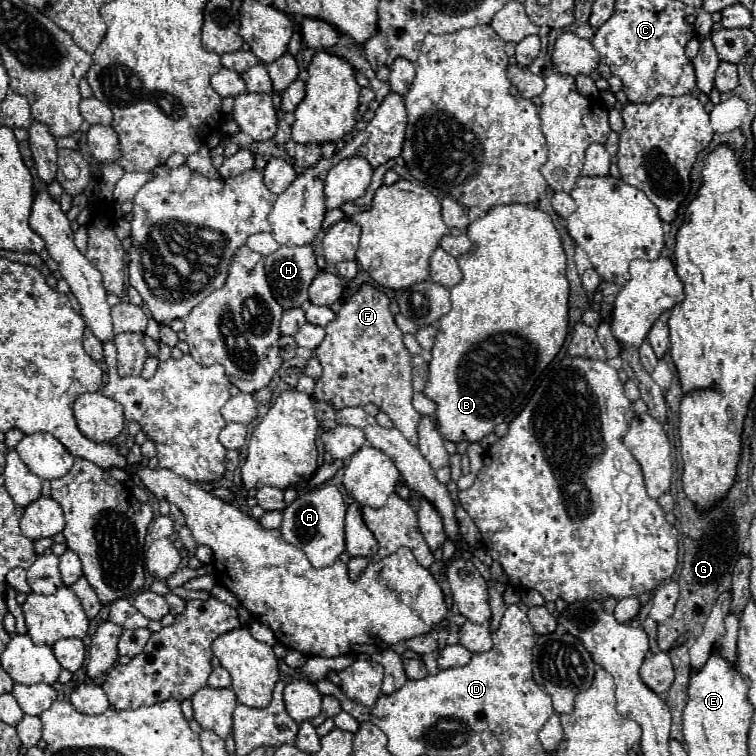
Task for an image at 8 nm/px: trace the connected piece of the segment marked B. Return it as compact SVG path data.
M497 205L485 217L467 227L473 247L457 259L463 279L451 287L451 311L439 319L439 333L429 363L425 397L437 405L437 431L451 443L479 443L495 431L495 425L527 401L535 379L553 361L567 337L567 297L565 253L551 217L531 205Z

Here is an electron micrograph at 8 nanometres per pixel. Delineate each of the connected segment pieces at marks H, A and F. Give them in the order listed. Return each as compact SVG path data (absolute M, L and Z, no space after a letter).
M311 245L279 247L265 259L265 273L273 297L283 309L301 307L307 301L307 289L319 273Z
M321 485L309 491L299 491L299 497L283 511L281 535L287 543L299 547L315 569L329 567L345 551L345 503L335 485Z
M363 283L347 301L343 301L335 321L331 321L325 327L327 335L323 343L315 349L315 355L323 367L323 375L315 383L313 397L319 401L327 401L333 405L335 411L343 407L363 407L367 403L373 403L379 411L387 413L393 421L393 425L413 443L417 445L417 423L421 415L413 409L413 357L409 355L405 347L405 335L413 333L403 333L395 325L393 314L389 311L389 299L383 293L383 289Z

